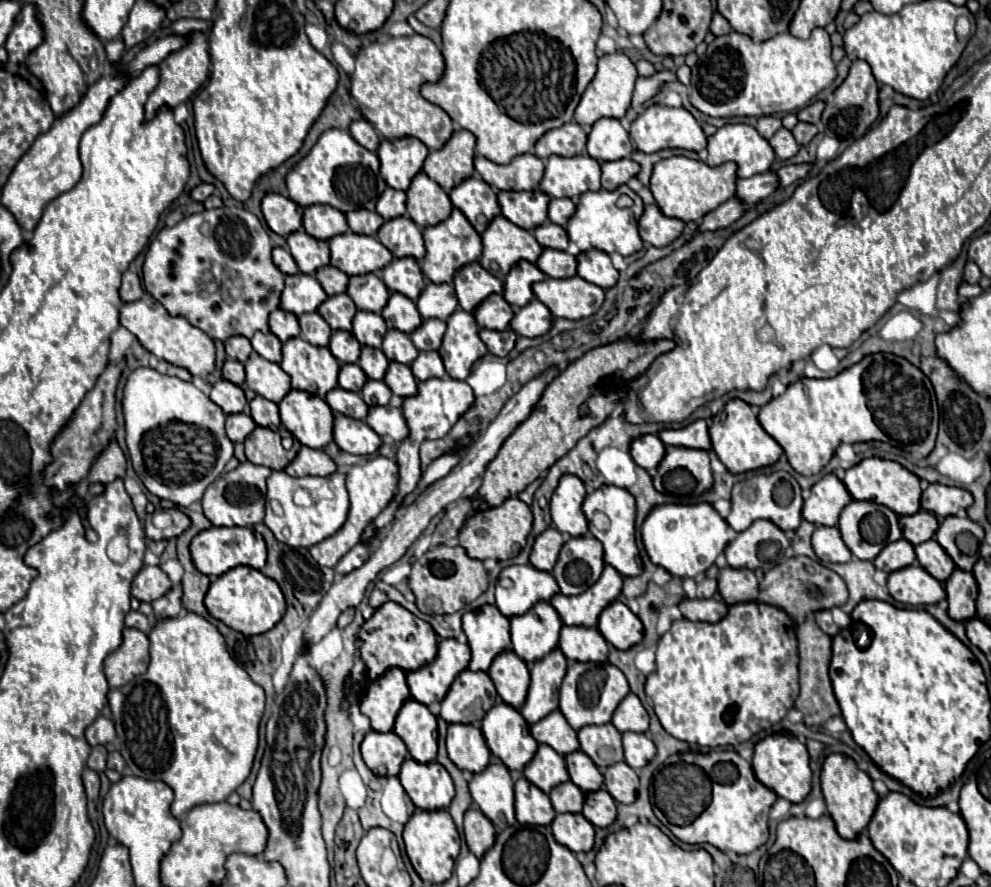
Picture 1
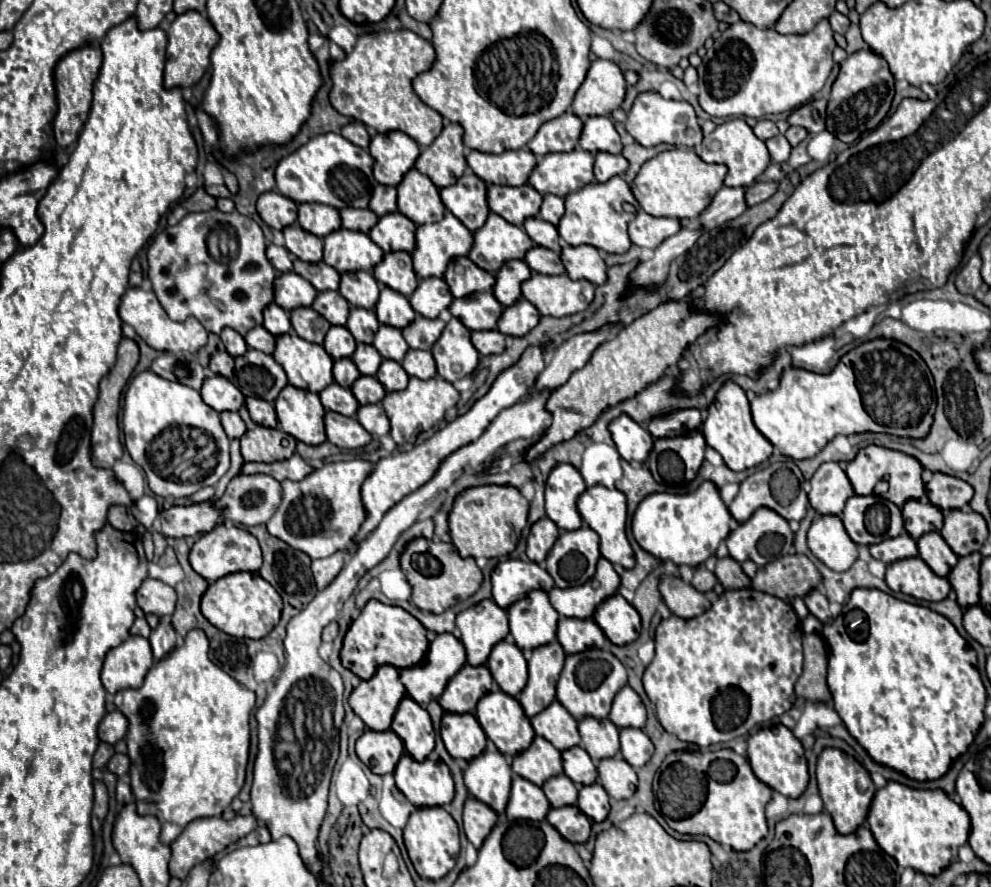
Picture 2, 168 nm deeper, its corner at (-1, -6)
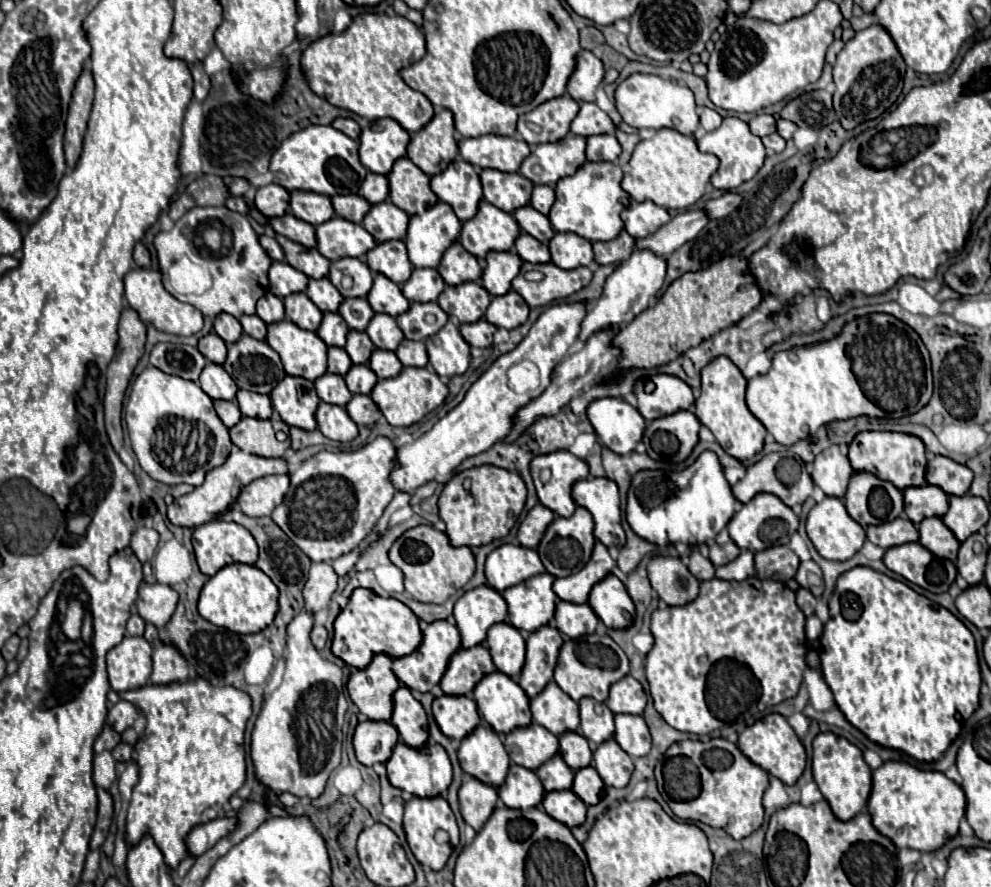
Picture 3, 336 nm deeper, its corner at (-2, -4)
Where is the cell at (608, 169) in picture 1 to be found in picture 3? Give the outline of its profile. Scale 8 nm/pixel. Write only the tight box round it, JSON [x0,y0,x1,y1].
[586,135,622,163]

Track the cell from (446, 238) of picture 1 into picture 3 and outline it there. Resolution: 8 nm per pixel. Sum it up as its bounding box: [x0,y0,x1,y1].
[406,203,462,267]

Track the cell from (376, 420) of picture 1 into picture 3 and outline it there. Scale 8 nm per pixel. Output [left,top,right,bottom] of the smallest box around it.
[346,395,382,427]

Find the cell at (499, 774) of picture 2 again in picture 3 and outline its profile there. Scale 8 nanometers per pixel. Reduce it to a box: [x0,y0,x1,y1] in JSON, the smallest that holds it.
[458,727,510,787]

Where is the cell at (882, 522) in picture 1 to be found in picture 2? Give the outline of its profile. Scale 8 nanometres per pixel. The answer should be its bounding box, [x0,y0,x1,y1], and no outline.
[841,495,903,545]

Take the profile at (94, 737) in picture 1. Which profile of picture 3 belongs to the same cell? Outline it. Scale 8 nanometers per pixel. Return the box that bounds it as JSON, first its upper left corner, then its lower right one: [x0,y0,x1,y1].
[108,699,140,733]

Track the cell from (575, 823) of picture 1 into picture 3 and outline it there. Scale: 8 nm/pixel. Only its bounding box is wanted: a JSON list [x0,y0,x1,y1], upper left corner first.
[542,791,586,827]

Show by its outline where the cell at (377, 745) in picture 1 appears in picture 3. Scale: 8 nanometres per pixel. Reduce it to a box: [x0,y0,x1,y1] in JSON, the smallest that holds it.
[354,721,398,767]

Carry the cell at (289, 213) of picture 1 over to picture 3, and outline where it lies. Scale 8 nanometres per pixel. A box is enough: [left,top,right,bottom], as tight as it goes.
[254,183,290,217]

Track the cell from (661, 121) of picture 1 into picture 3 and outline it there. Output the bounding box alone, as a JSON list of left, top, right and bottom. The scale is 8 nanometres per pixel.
[616,75,698,135]

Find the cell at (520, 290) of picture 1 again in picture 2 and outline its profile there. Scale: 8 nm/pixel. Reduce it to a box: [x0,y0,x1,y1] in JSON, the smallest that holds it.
[493,259,531,307]

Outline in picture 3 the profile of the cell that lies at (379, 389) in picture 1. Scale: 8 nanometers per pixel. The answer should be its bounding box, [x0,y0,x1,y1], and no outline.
[344,365,378,395]

